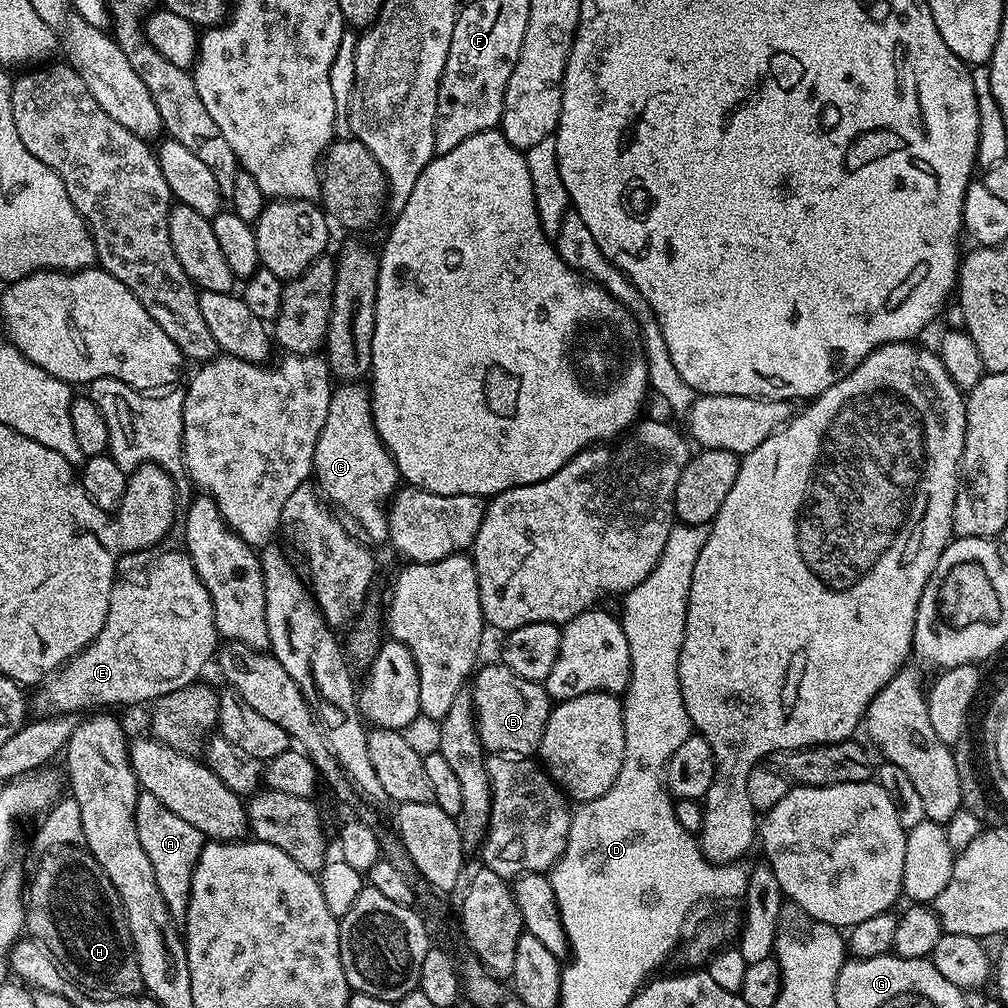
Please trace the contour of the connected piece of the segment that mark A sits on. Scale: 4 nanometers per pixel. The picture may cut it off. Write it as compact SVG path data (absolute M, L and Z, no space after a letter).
M141 791L136 803L134 822L138 830L138 842L142 842L142 850L146 850L146 858L150 858L150 866L154 866L154 878L158 878L158 890L162 890L162 898L173 917L183 917L188 908L188 895L192 885L194 866L198 862L206 838L197 828L190 826L174 810L166 810L158 798Z

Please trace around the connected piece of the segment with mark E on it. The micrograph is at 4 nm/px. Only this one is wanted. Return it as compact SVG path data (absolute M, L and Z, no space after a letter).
M179 551L166 552L158 557L148 569L143 569L145 572L141 580L120 578L113 583L110 610L106 610L106 626L98 630L98 638L91 640L83 652L72 657L39 685L40 693L37 694L36 700L45 708L45 713L80 714L83 708L92 708L95 704L147 705L201 679L200 671L207 666L208 659L213 659L217 651L218 633L212 599L206 586L202 586L196 576L187 551Z

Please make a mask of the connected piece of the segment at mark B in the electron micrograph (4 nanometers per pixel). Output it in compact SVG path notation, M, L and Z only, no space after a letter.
M503 662L482 668L471 677L470 691L476 711L476 730L485 751L520 758L535 755L539 751L546 722L554 707L543 683L518 678Z

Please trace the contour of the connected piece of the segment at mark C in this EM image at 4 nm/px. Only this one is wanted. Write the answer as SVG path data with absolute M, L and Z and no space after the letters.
M344 382L333 387L326 422L322 422L322 430L318 434L318 442L314 446L312 470L315 487L333 509L339 510L349 521L351 521L350 519L357 520L361 530L369 536L367 539L373 545L385 543L388 540L386 505L397 491L402 477L396 468L394 458L388 452L388 447L380 441L380 435L372 421L372 398L369 389L363 383Z

